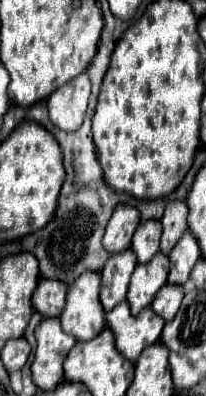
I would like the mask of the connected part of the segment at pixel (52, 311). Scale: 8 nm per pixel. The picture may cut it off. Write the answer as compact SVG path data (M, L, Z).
M40 279L38 289L32 295L32 305L44 317L58 317L66 303L66 293L66 283L58 283L58 279Z

